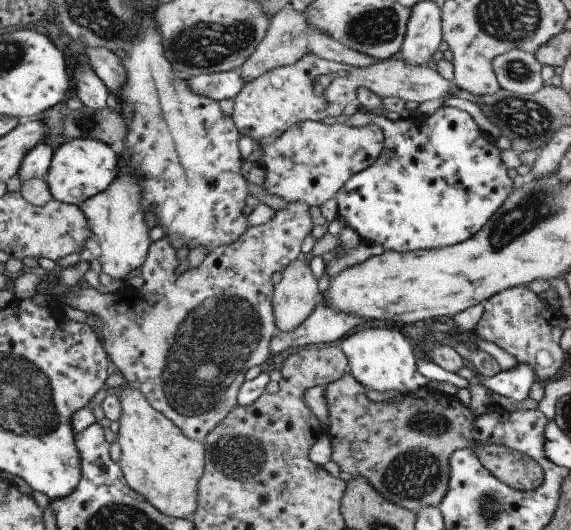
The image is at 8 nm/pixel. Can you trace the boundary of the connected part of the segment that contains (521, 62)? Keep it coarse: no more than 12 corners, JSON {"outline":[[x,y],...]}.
{"outline":[[512,49],[491,67],[501,89],[535,93],[545,83],[533,54]]}

